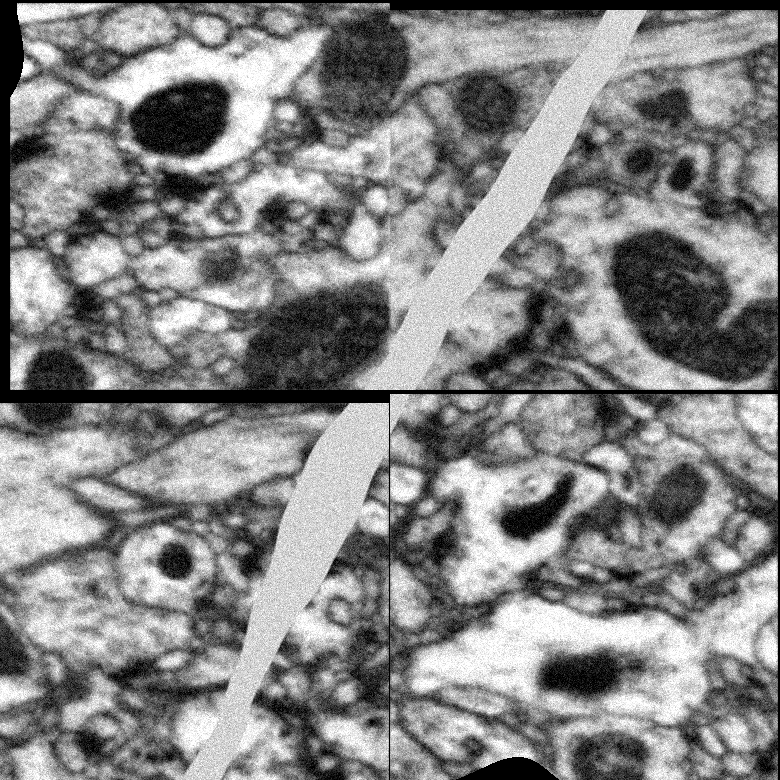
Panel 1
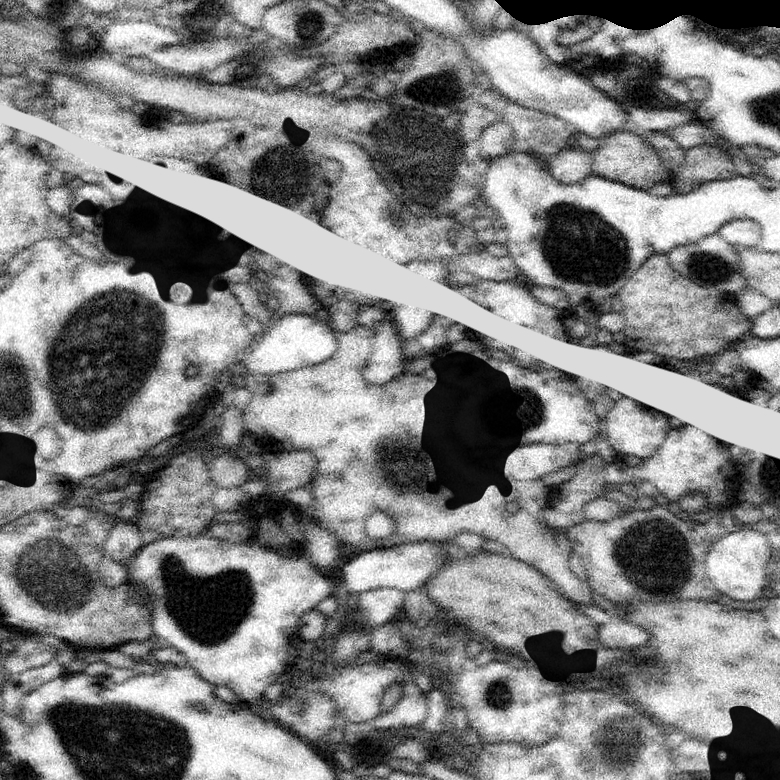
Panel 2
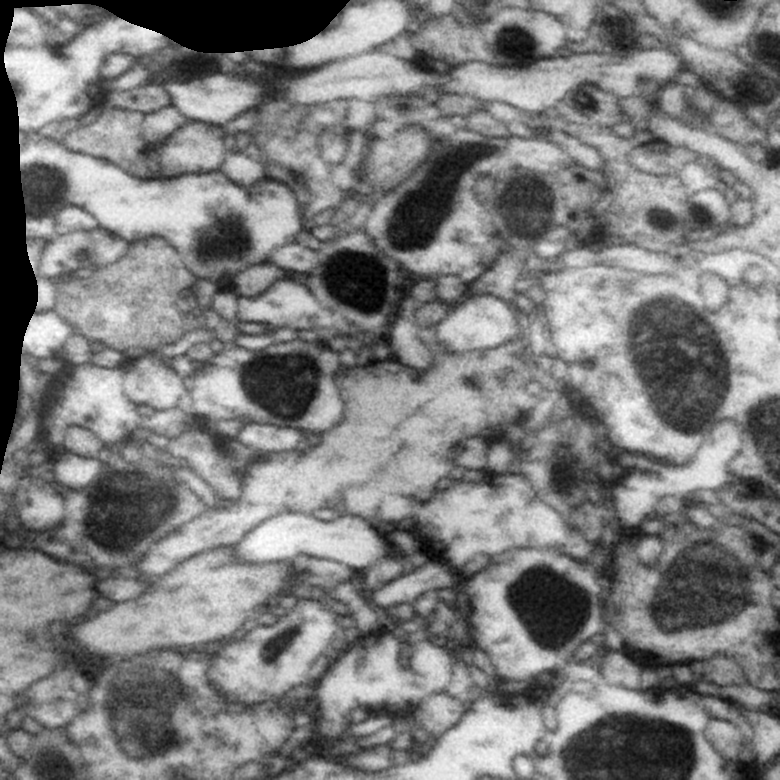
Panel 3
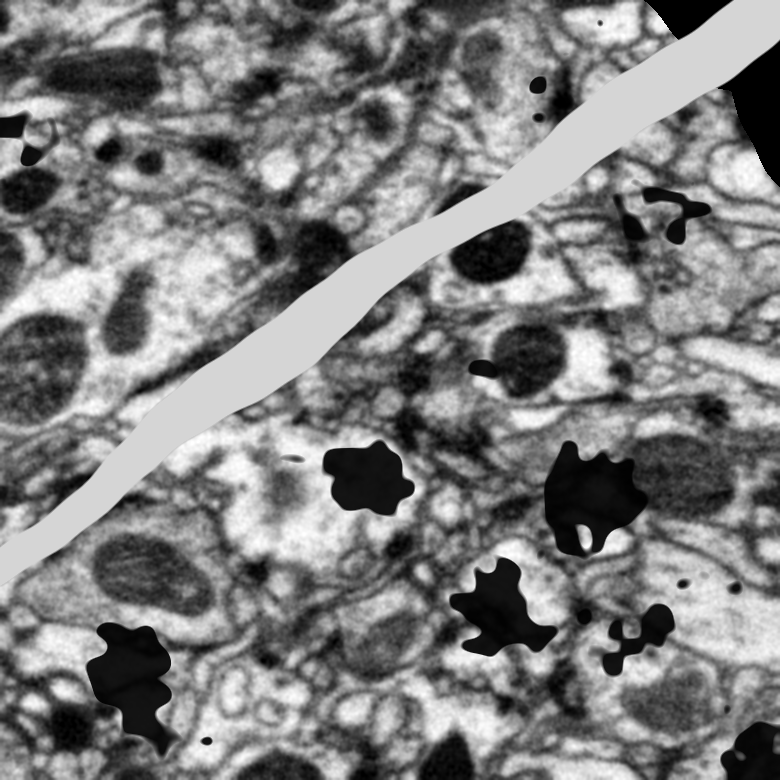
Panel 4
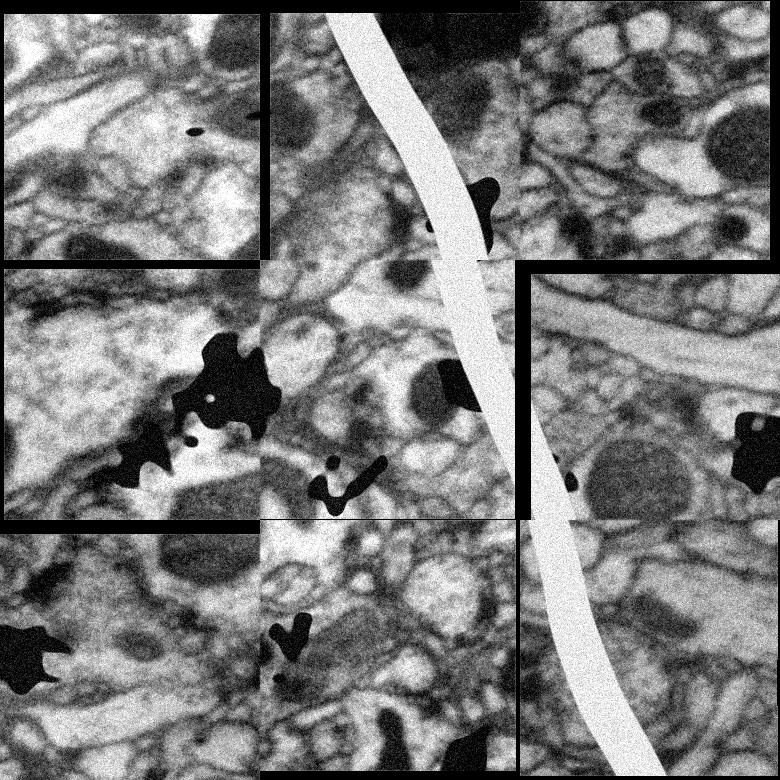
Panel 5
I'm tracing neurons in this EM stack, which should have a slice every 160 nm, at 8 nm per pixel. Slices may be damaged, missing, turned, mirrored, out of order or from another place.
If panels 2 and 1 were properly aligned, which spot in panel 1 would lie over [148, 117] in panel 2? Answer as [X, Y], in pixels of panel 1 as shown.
[657, 75]

